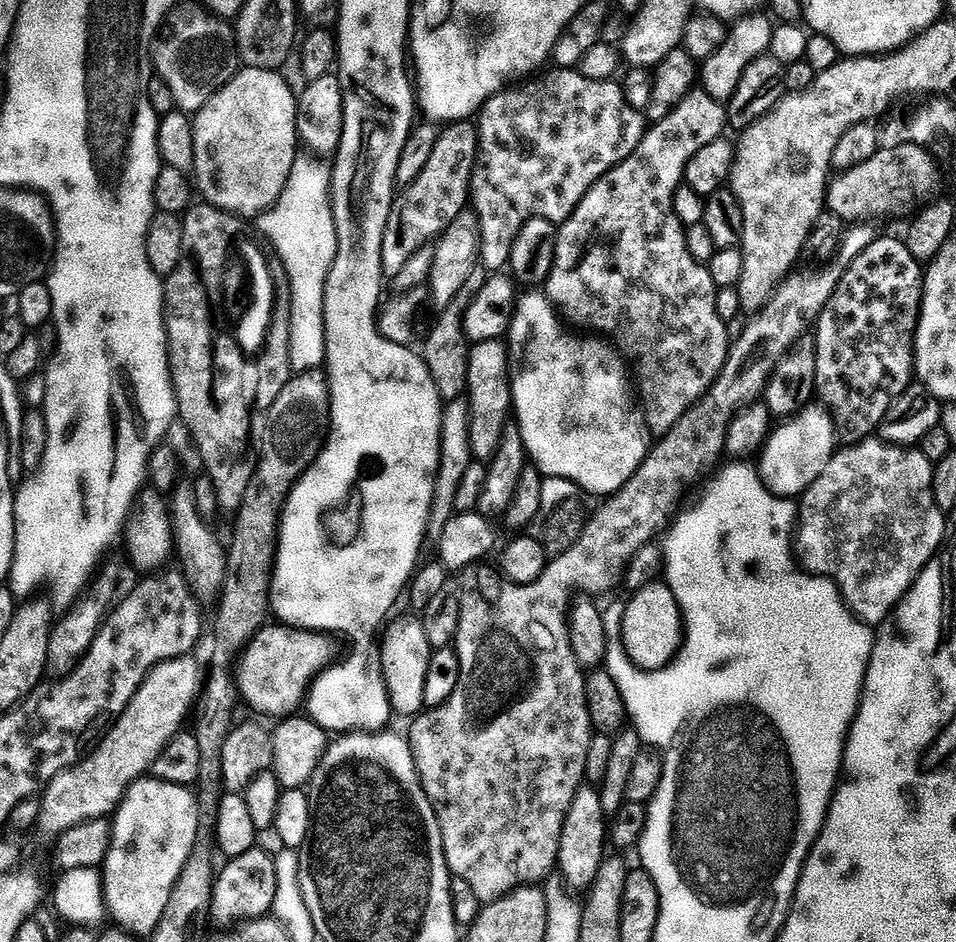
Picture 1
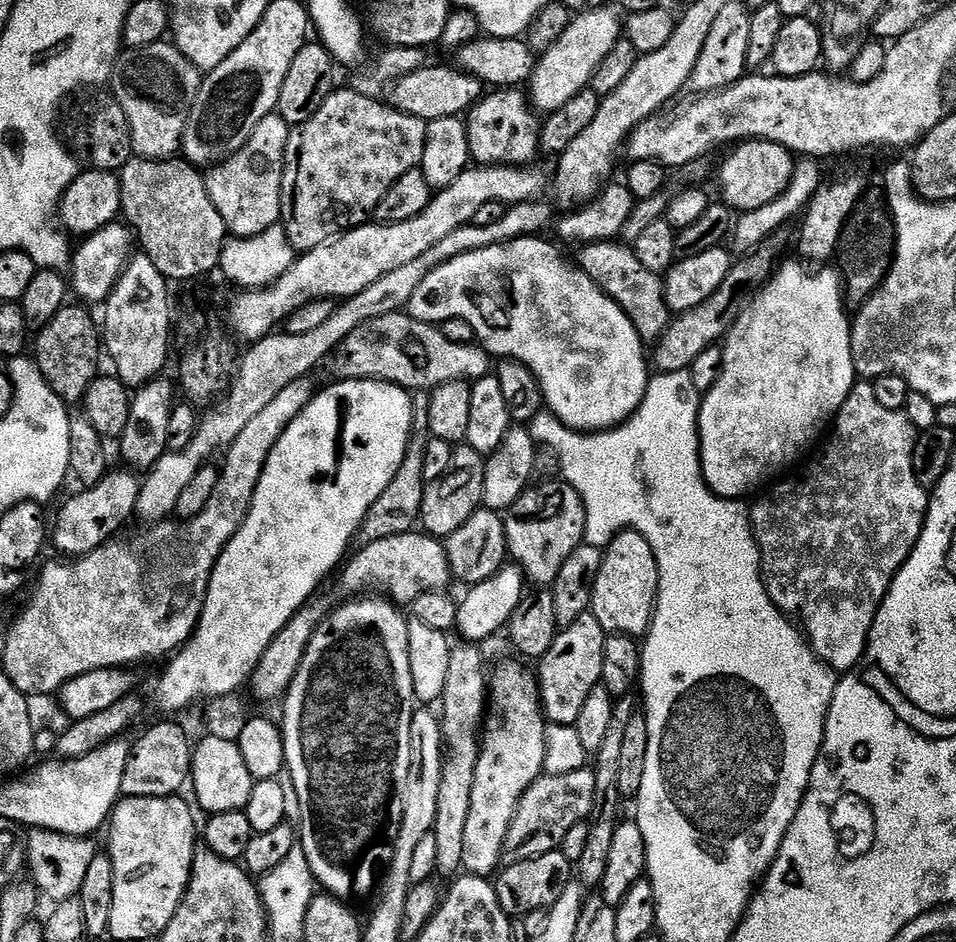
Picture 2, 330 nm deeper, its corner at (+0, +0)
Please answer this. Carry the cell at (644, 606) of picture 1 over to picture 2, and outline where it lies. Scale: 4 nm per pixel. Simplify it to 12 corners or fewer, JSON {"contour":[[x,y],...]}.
{"contour":[[642,534],[604,549],[590,614],[614,636],[647,637],[660,571]]}

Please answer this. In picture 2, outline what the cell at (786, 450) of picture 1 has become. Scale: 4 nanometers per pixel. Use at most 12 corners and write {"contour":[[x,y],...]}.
{"contour":[[781,263],[700,402],[715,496],[782,475],[858,383],[841,273]]}

